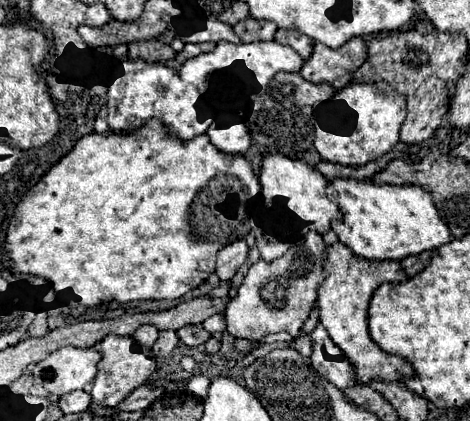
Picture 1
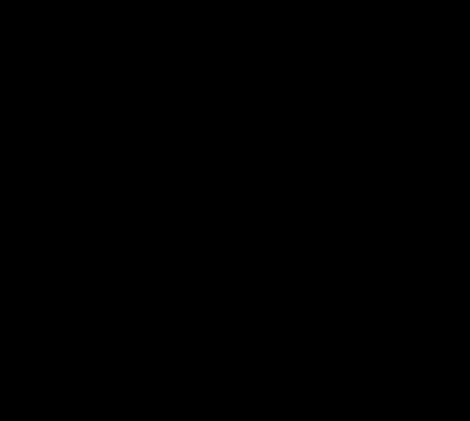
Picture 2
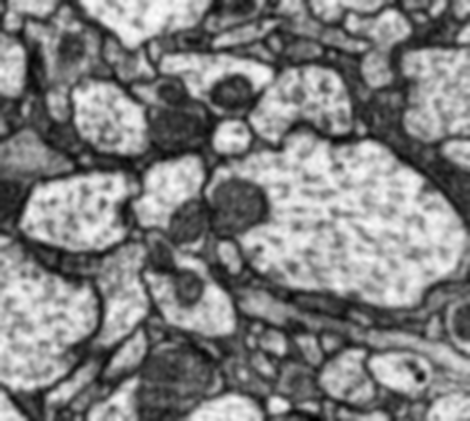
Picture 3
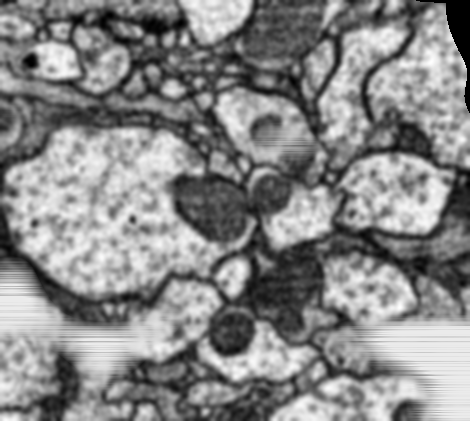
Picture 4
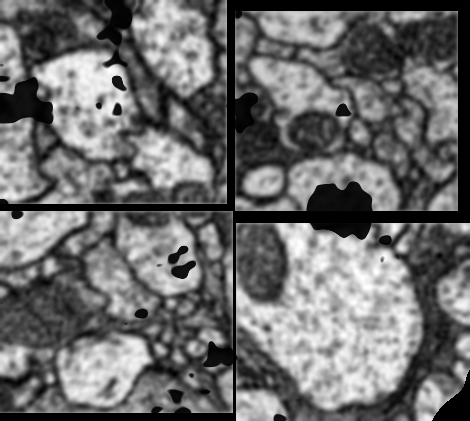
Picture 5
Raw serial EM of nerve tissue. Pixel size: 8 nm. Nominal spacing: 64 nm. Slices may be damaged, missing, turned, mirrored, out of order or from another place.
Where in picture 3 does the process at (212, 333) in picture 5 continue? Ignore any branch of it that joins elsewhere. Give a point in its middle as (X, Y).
(277, 343)

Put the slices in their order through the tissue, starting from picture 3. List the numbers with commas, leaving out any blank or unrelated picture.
3, 1, 4, 5

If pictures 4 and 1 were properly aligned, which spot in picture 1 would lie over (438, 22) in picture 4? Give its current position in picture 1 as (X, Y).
(450, 389)

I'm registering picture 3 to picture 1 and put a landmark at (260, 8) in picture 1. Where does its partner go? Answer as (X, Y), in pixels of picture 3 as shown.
(187, 18)

